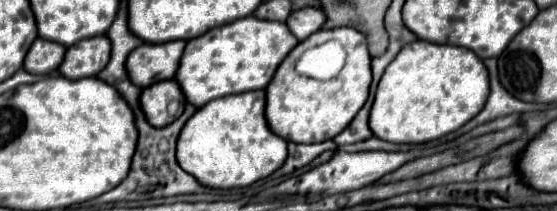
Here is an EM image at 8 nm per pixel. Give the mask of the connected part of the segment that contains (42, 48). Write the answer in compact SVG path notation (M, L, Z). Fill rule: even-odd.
M37 38L25 56L23 68L31 74L49 74L59 68L67 48L59 42Z

